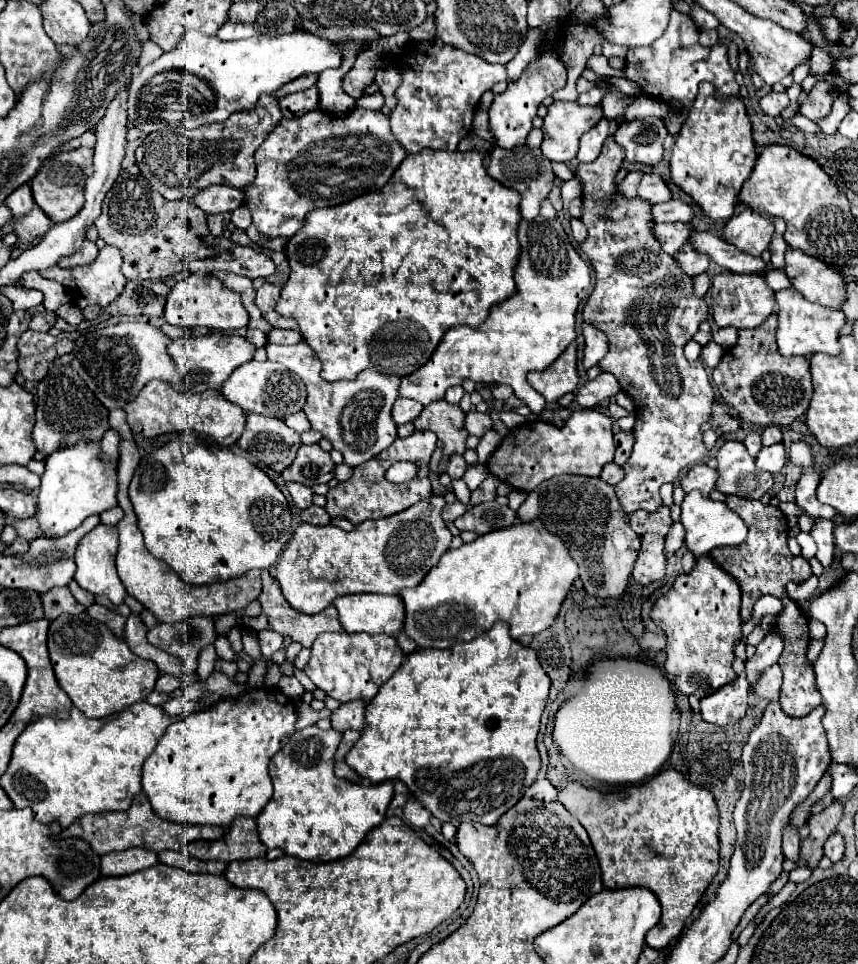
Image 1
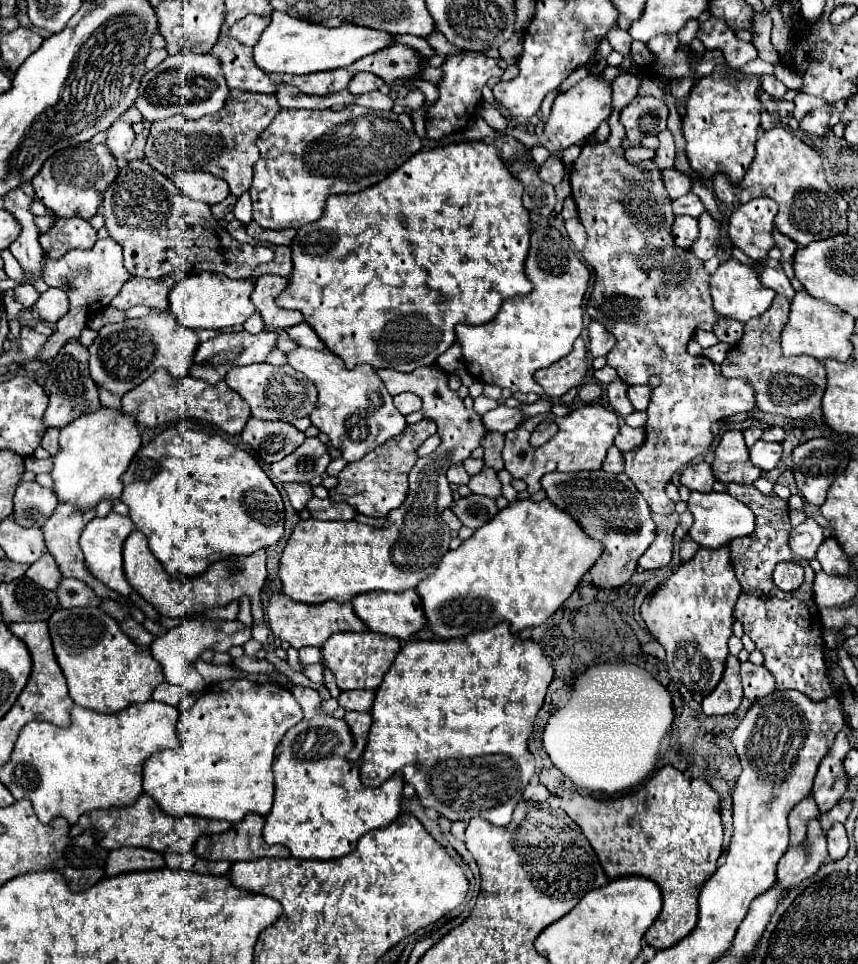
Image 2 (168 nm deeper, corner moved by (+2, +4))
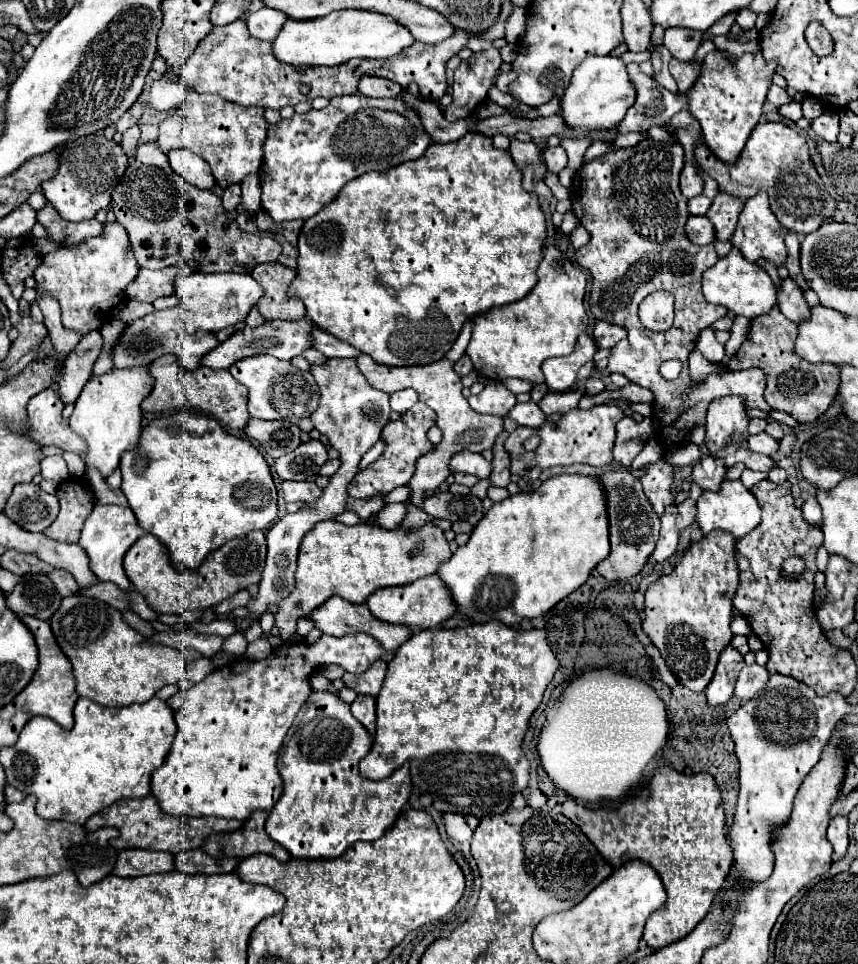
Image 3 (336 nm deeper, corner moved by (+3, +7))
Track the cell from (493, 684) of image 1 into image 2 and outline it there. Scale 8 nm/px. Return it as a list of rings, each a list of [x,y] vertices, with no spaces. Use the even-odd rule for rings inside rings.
[[[507,622],[491,630],[473,632],[469,638],[407,642],[377,688],[361,782],[365,786],[381,786],[401,770],[405,782],[417,790],[421,804],[437,810],[451,822],[483,818],[495,826],[507,826],[535,772],[535,758],[527,750],[527,740],[551,680],[553,666],[547,662],[541,646],[511,634]]]

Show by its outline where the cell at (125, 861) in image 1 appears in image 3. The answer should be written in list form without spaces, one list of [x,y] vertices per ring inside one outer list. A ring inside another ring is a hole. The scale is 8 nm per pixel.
[[[124,849],[118,853],[114,875],[120,877],[138,877],[152,873],[166,873],[174,869],[174,855],[166,851],[150,849]]]

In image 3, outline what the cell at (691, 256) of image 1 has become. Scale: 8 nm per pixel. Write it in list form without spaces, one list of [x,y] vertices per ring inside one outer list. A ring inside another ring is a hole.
[[[718,193],[712,199],[712,207],[708,209],[708,215],[706,217],[714,225],[716,241],[728,241],[732,237],[742,207],[744,207],[744,201],[742,199],[732,197],[732,195],[726,195],[726,193]]]

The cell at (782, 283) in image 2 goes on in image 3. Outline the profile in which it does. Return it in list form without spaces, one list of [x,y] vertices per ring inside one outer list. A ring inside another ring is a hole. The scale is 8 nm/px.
[[[782,277],[780,279],[780,291],[778,291],[778,307],[780,311],[794,323],[800,323],[802,319],[808,319],[808,303],[802,295],[802,289],[790,279]]]

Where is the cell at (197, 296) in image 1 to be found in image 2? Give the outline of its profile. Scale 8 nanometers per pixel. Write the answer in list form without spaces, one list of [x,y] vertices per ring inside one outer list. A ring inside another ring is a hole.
[[[199,272],[183,278],[171,288],[169,294],[169,310],[177,316],[177,320],[187,328],[229,328],[241,326],[251,314],[255,314],[255,306],[251,302],[253,280],[231,280],[225,274]]]

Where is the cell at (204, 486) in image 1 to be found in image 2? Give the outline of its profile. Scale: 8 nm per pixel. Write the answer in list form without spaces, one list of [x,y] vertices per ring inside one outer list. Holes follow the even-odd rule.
[[[167,428],[133,456],[133,462],[121,476],[121,482],[121,502],[129,506],[133,524],[147,536],[151,552],[171,576],[197,576],[221,558],[253,554],[259,548],[277,544],[283,536],[285,512],[279,490],[247,450],[227,442],[217,432],[179,432],[175,428]]]

